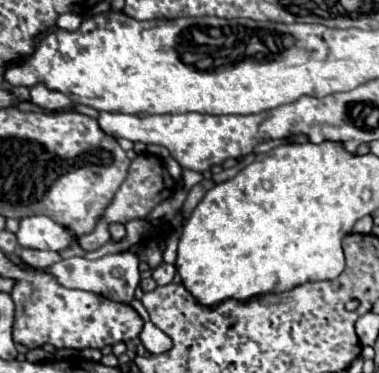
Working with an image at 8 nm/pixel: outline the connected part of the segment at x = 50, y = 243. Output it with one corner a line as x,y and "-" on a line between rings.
39,214
39,216
27,216
21,220
17,240
19,240
19,246
23,248
61,252
69,248
77,238
65,226
53,222
45,214

